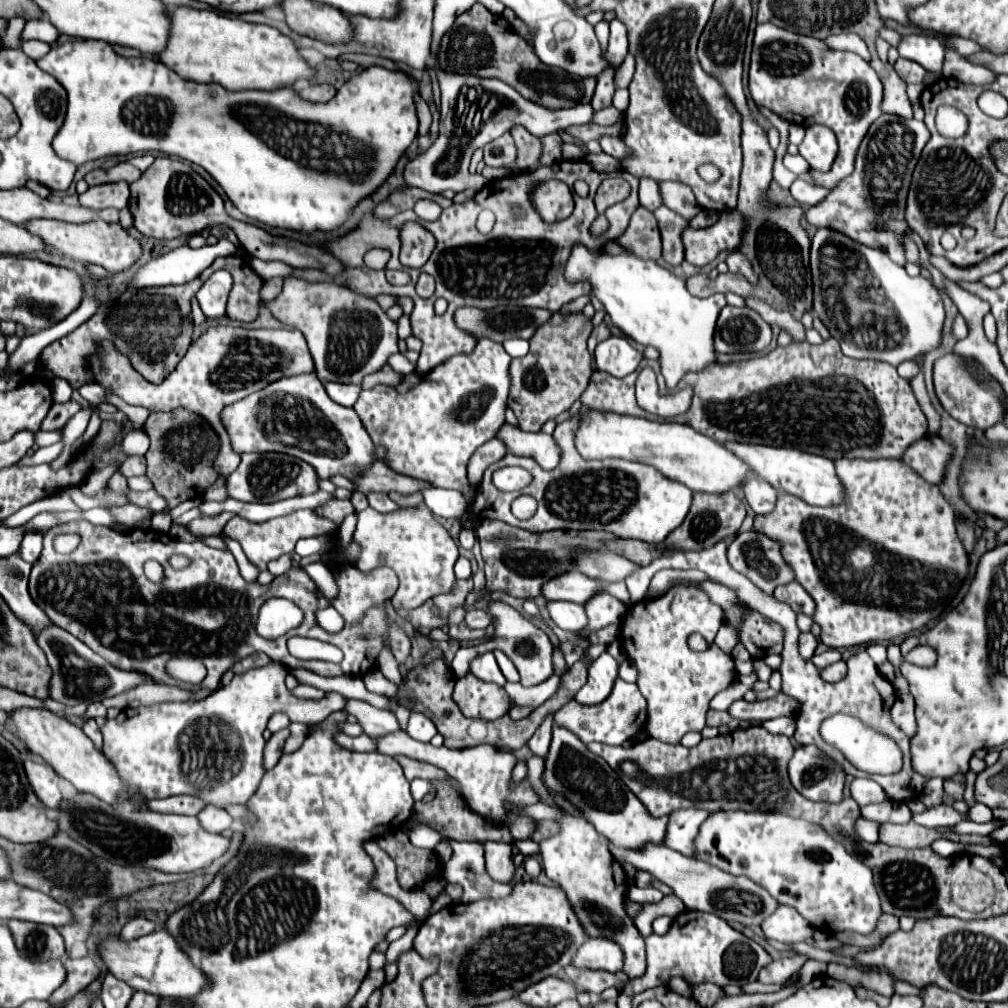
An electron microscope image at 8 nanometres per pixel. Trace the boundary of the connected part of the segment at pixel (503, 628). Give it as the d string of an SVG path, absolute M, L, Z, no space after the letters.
M492 603L490 605L490 615L494 615L494 621L496 621L496 635L494 635L494 639L473 647L463 647L456 652L458 659L456 657L453 658L451 669L457 678L469 673L470 661L474 657L478 657L478 655L482 655L486 651L492 651L492 649L500 649L512 659L512 663L516 665L516 669L518 669L518 673L522 677L520 685L524 685L524 687L538 685L538 683L546 681L550 675L554 675L554 663L552 663L554 647L552 647L552 643L550 643L550 639L546 637L544 631L540 631L534 623L530 623L516 609L512 609L510 605L504 605L504 603Z

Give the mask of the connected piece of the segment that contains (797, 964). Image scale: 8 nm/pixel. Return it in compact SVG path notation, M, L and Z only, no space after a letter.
M792 955L784 959L774 959L770 965L766 965L760 971L758 981L760 983L784 983L794 971L798 971L804 965L806 957L804 955Z

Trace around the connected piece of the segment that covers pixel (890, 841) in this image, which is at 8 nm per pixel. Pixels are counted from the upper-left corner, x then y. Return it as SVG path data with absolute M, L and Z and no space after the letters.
M882 823L880 825L880 841L886 845L898 845L898 847L924 847L930 845L934 839L954 839L954 841L964 841L964 843L992 843L988 837L978 837L978 835L952 835L944 827L938 829L926 829L916 823L904 823L904 825L894 825L894 823Z

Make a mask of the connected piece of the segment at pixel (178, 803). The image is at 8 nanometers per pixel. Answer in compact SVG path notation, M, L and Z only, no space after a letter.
M174 795L166 799L156 799L148 801L152 811L158 813L180 813L180 815L198 815L208 803L194 797L194 795Z

